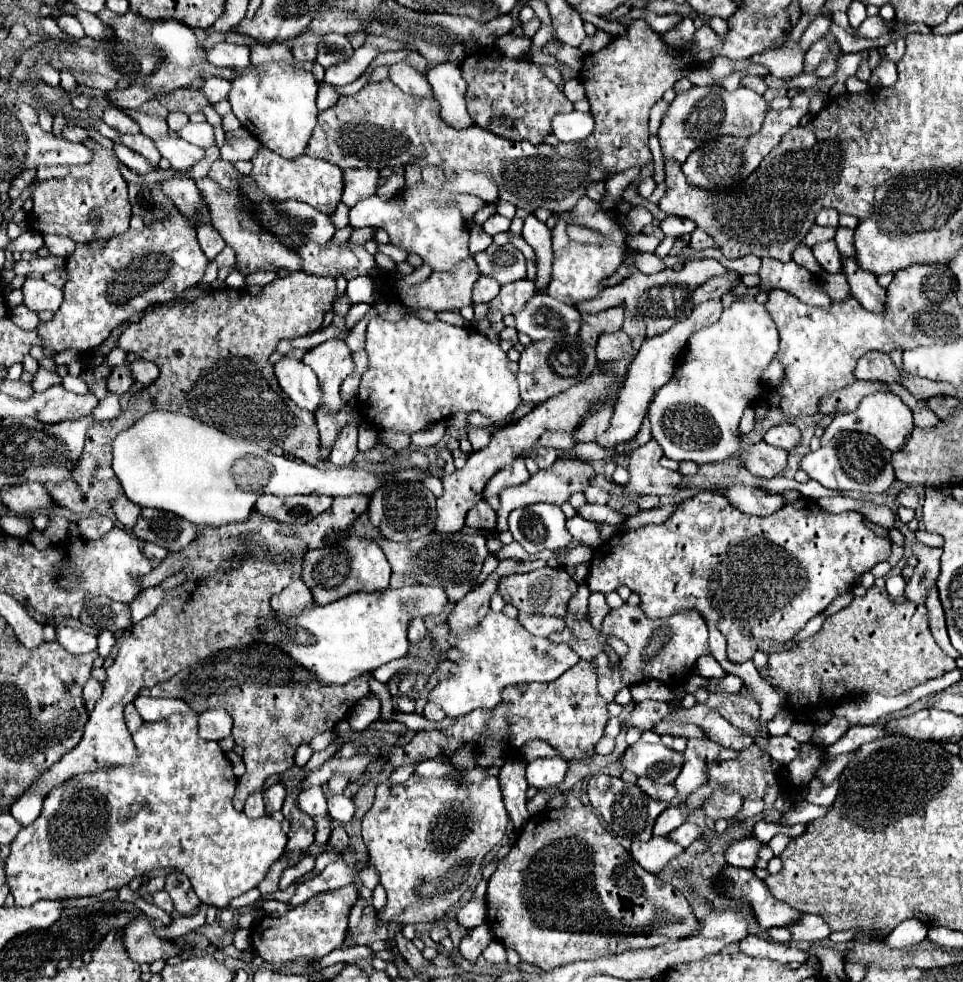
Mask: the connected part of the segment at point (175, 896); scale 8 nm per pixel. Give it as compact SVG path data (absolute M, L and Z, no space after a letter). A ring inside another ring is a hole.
M174 872L166 878L166 892L170 894L170 898L174 902L174 908L180 914L190 914L200 904L200 900L196 898L188 878L184 878L182 872Z

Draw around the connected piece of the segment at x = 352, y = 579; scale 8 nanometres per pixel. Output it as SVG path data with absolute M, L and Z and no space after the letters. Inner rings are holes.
M350 536L338 546L328 546L322 550L310 550L304 556L302 582L310 588L314 604L326 606L354 592L378 592L386 590L390 584L390 564L382 548L368 536Z

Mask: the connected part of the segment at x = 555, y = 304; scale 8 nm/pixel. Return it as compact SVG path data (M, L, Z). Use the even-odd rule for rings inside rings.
M534 294L526 306L514 314L516 330L530 336L530 340L562 338L570 334L572 338L580 330L580 312L564 302L550 298L548 294Z

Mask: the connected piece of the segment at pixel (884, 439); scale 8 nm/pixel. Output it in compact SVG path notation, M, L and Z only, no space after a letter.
M876 392L866 396L860 406L854 412L846 412L846 414L836 414L836 418L830 422L830 426L824 430L821 437L821 445L828 444L838 432L838 430L852 430L852 432L864 432L864 434L872 434L878 438L878 442L882 446L886 446L888 450L896 452L904 446L908 434L912 432L914 424L912 424L912 410L900 400L900 396L896 394L888 394L888 392Z

